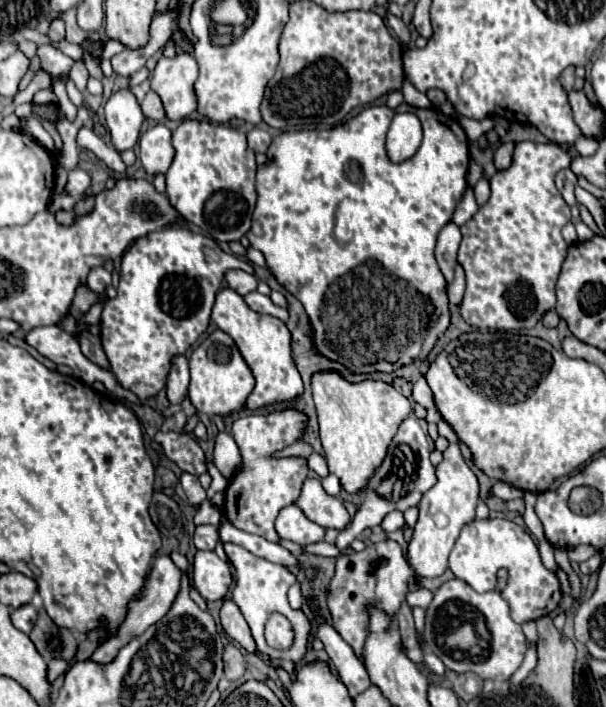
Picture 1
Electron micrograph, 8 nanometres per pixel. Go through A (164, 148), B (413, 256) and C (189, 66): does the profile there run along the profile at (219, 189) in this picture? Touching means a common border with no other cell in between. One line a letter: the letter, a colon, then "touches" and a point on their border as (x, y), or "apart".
A: touches (174, 150)
B: touches (255, 202)
C: touches (184, 119)

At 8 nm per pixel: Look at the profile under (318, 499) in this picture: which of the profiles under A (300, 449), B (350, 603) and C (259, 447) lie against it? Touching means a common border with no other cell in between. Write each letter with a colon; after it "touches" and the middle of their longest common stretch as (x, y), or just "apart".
A: apart
B: apart
C: touches (300, 489)

